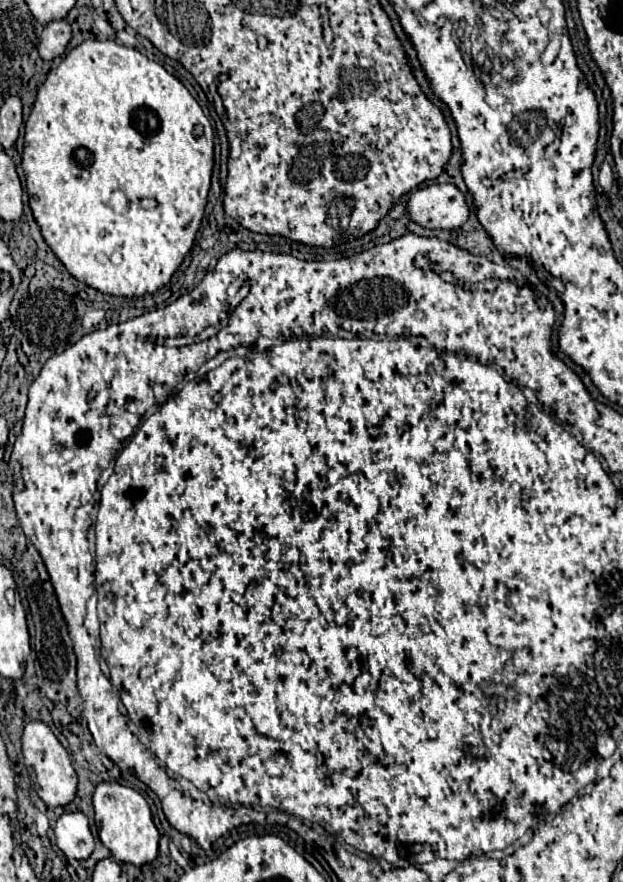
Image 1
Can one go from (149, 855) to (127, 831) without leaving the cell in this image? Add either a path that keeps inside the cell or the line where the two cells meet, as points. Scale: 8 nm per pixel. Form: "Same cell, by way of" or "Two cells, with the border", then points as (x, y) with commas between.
Same cell, by way of (140, 840)

